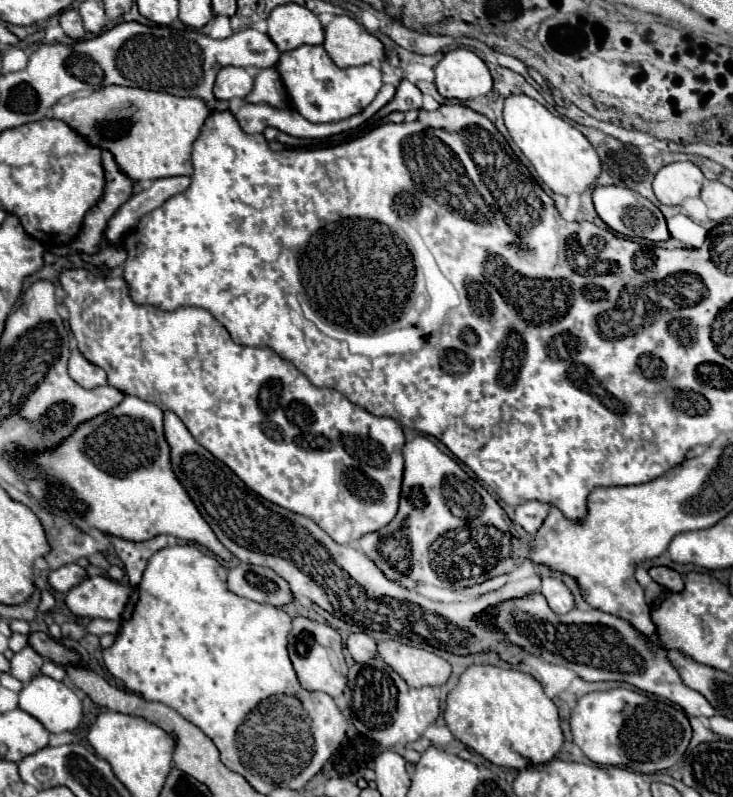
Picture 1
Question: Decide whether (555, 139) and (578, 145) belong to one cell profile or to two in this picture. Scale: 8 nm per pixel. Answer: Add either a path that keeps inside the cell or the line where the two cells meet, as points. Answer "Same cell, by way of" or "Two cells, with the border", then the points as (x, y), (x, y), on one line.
Same cell, by way of (567, 145)

